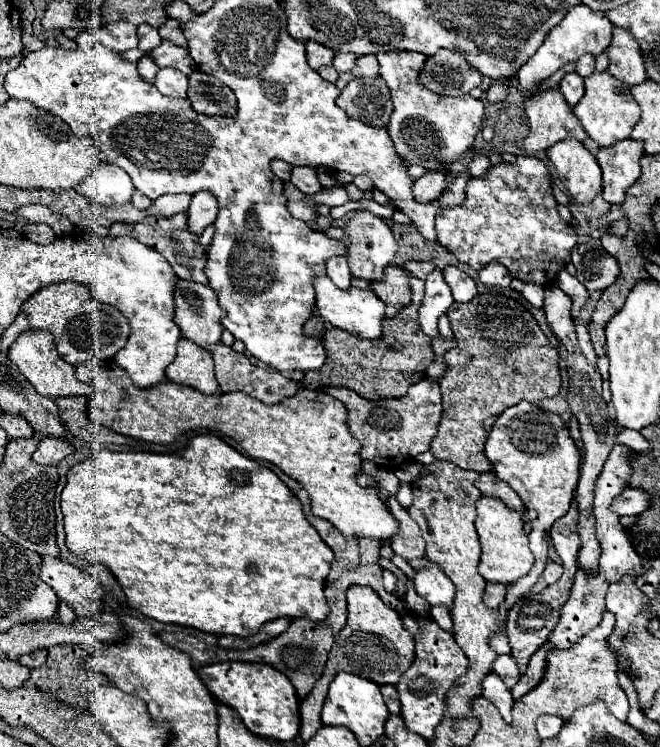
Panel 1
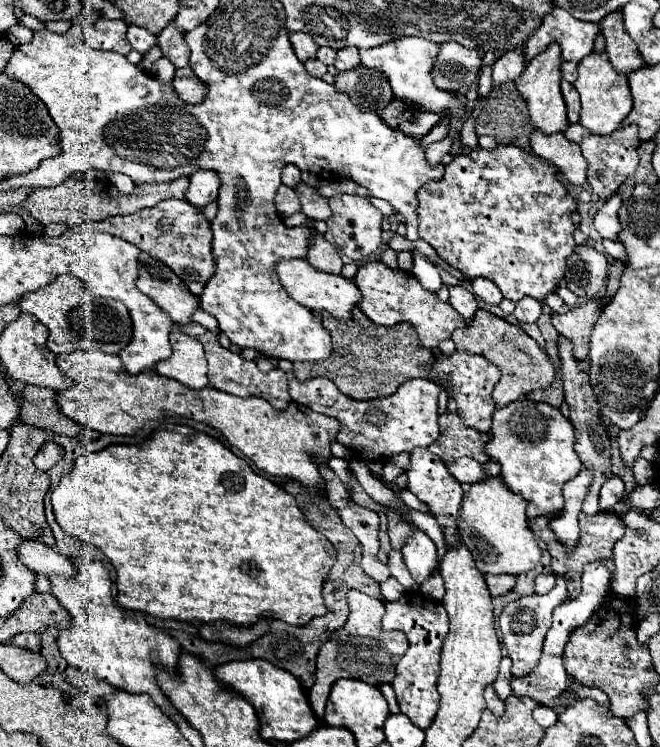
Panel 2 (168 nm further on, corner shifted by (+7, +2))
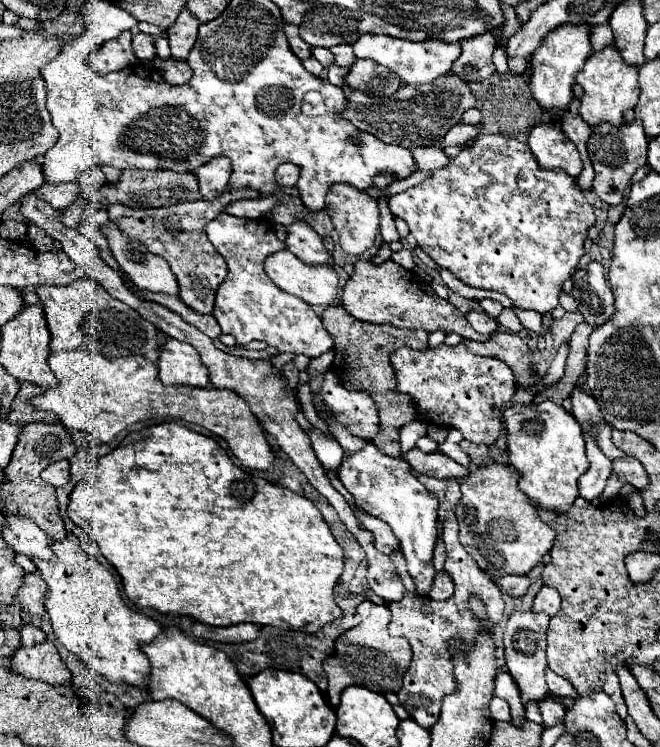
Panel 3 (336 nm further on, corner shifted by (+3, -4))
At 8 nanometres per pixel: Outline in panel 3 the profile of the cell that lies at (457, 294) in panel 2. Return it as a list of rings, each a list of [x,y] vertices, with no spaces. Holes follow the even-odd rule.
[[[472,310],[472,312],[466,314],[466,320],[472,324],[472,328],[476,332],[482,332],[482,334],[494,334],[496,328],[498,328],[496,318],[492,318],[492,316],[484,314],[484,312],[474,312]]]

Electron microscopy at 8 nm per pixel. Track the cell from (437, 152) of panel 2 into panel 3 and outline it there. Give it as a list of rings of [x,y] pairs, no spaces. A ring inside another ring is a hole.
[[[456,124],[452,130],[448,130],[448,134],[444,136],[444,142],[442,142],[442,148],[446,146],[460,146],[464,148],[466,142],[474,140],[478,136],[478,130],[480,130],[480,124],[478,126],[470,126],[470,124]]]

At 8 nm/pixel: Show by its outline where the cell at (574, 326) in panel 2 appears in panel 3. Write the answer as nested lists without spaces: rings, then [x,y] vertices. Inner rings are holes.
[[[564,342],[564,344],[558,348],[558,352],[556,352],[556,356],[554,356],[548,372],[546,372],[546,376],[542,378],[542,386],[548,388],[548,386],[552,386],[554,382],[558,382],[558,380],[562,378],[564,366],[566,366],[566,358],[568,358],[568,350],[570,350],[568,342]]]

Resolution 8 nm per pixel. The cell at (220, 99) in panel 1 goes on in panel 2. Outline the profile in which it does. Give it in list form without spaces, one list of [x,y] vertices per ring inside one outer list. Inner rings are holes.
[[[190,66],[176,70],[172,86],[174,86],[178,98],[184,100],[186,104],[198,104],[206,96],[206,84],[192,72]]]

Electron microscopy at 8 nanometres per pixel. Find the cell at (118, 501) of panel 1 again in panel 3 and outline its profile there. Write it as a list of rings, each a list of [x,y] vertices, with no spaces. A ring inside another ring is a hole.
[[[162,422],[162,424],[148,426],[138,432],[130,432],[118,448],[114,448],[108,456],[100,458],[98,466],[94,470],[90,470],[76,484],[76,488],[70,494],[68,516],[92,540],[98,542],[104,558],[120,574],[128,600],[138,608],[154,608],[162,614],[192,616],[194,620],[200,620],[208,626],[234,626],[234,624],[242,624],[242,622],[252,622],[258,626],[270,624],[270,626],[280,628],[289,627],[293,630],[300,630],[300,632],[308,632],[308,634],[318,632],[326,622],[332,622],[342,616],[342,610],[338,608],[338,604],[334,600],[334,586],[336,586],[336,582],[342,574],[342,568],[344,568],[344,550],[334,540],[320,510],[308,498],[304,498],[284,486],[272,484],[264,478],[244,472],[216,444],[216,440],[212,440],[204,434],[198,434],[182,424]]]

